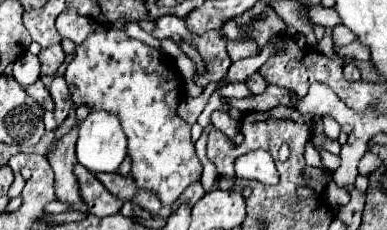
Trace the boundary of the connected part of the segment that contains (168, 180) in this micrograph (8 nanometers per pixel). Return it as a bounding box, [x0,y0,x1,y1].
[64,28,202,204]

